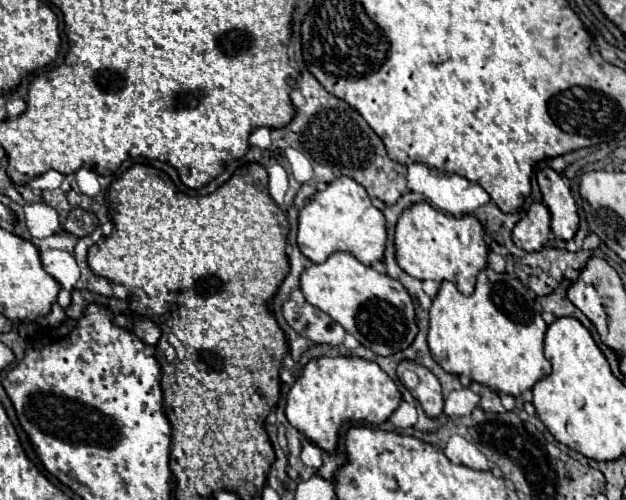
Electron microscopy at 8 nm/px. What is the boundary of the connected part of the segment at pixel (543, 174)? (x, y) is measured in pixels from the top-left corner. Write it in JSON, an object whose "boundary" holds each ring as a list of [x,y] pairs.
{"boundary":[[[543,167],[537,173],[537,183],[543,195],[543,203],[551,213],[551,231],[559,239],[571,239],[579,227],[577,203],[565,185],[563,177],[551,167]]]}

